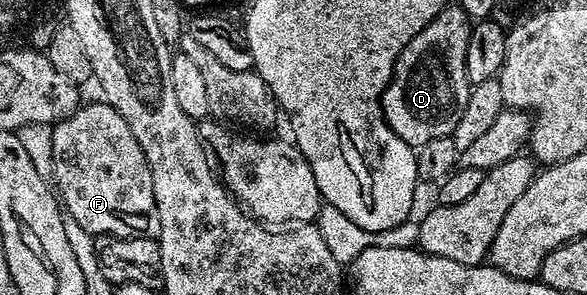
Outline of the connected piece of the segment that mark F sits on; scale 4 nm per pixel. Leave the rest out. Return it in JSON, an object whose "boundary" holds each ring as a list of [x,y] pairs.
{"boundary":[[[105,102],[86,104],[74,113],[63,115],[53,125],[52,158],[54,159],[53,183],[64,209],[71,221],[79,224],[83,233],[95,238],[115,236],[116,238],[152,238],[158,239],[160,230],[160,214],[156,210],[156,198],[152,190],[152,170],[144,158],[144,150],[140,150],[140,142],[136,142],[136,134],[128,130],[128,122],[120,118],[120,114]]]}

